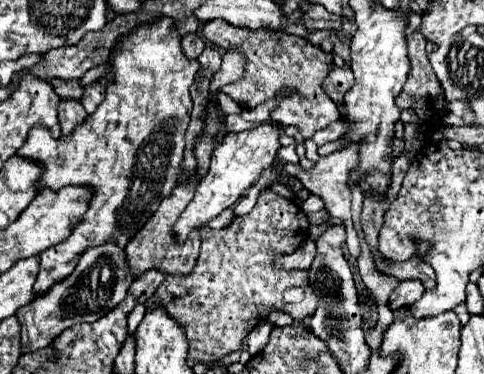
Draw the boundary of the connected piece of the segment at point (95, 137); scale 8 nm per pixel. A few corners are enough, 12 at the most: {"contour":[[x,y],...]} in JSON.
{"contour":[[174,21],[114,49],[102,105],[16,155],[94,191],[42,251],[36,295],[126,243],[176,187],[198,61]]}

